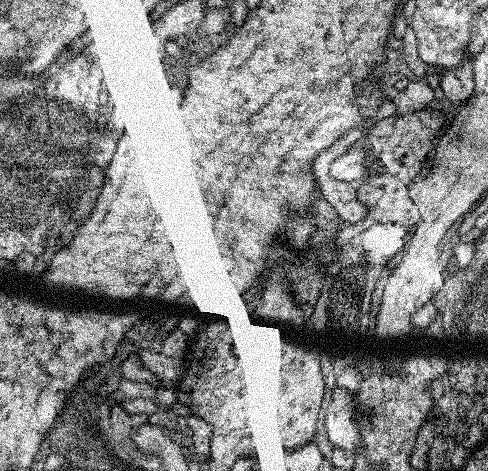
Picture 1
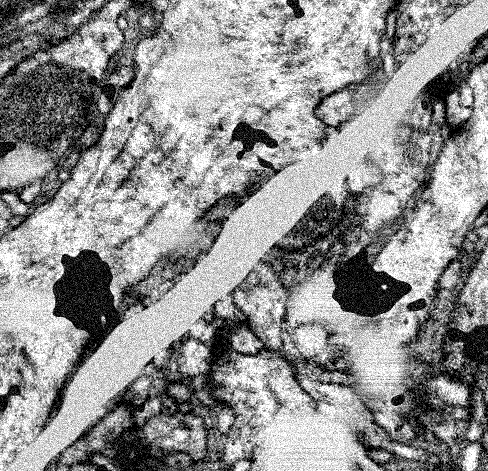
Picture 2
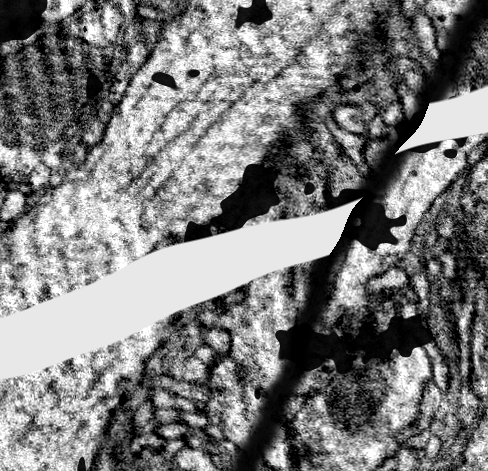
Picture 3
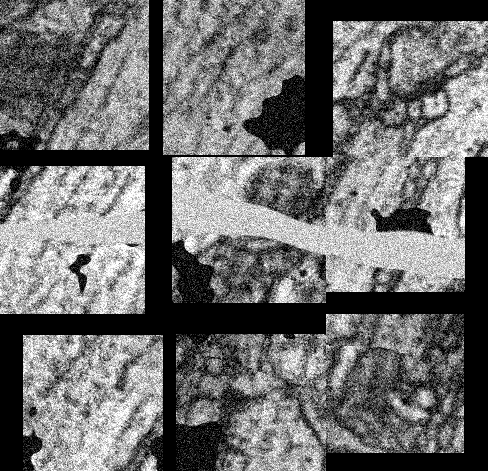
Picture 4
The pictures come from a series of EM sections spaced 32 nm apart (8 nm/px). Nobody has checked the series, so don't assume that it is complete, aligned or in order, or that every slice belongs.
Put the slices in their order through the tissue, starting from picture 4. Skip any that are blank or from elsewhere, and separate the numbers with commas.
4, 2, 1, 3

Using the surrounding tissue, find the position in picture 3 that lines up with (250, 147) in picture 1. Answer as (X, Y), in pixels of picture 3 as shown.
(226, 98)

